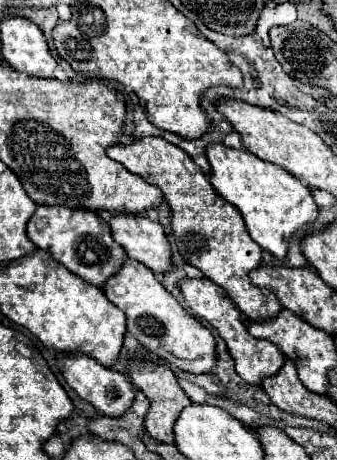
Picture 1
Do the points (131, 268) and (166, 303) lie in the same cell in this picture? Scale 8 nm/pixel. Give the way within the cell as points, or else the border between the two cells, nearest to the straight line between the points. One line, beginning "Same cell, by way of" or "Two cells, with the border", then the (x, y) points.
Same cell, by way of (149, 292)

